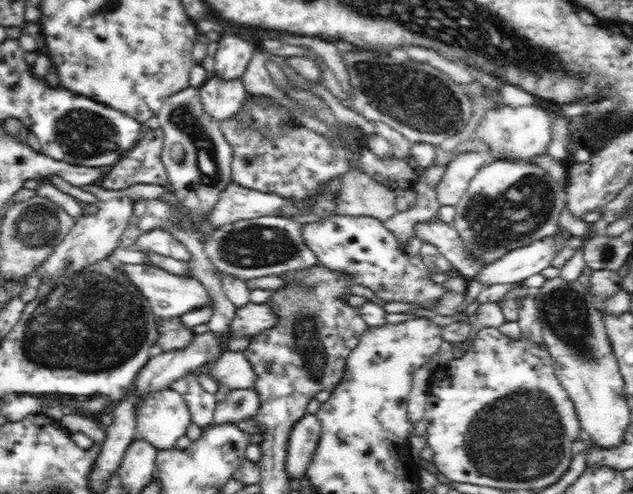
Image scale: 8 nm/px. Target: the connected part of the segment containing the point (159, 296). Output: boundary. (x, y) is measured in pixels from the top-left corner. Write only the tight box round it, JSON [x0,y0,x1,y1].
[118,265,213,319]

